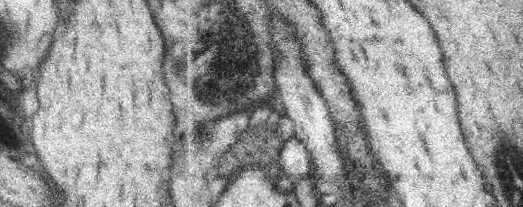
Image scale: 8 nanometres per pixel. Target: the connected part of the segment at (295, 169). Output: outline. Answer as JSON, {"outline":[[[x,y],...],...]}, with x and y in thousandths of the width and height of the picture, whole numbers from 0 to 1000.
{"outline":[[[554,667],[533,749],[539,831],[551,855],[560,899],[577,874],[581,845],[600,826],[593,734],[570,667]]]}

